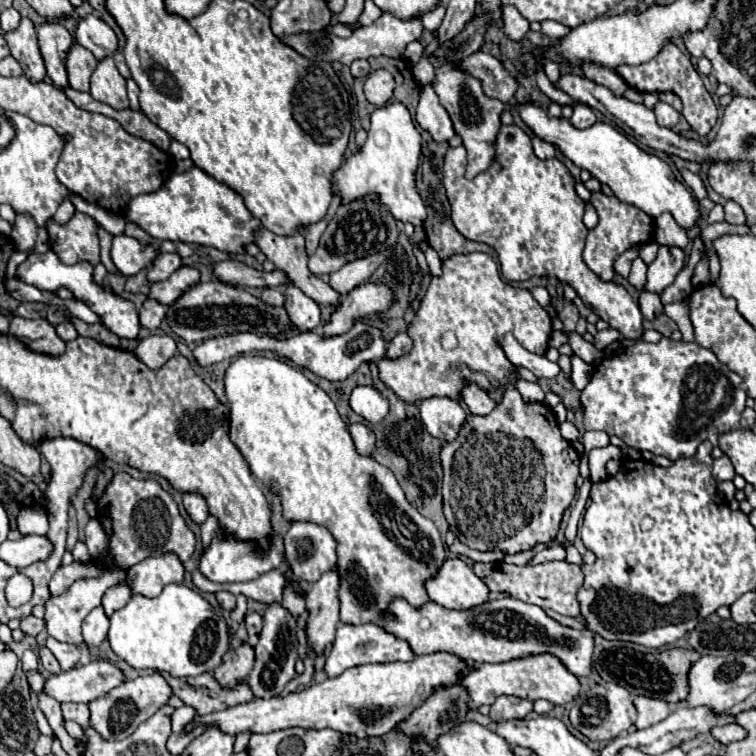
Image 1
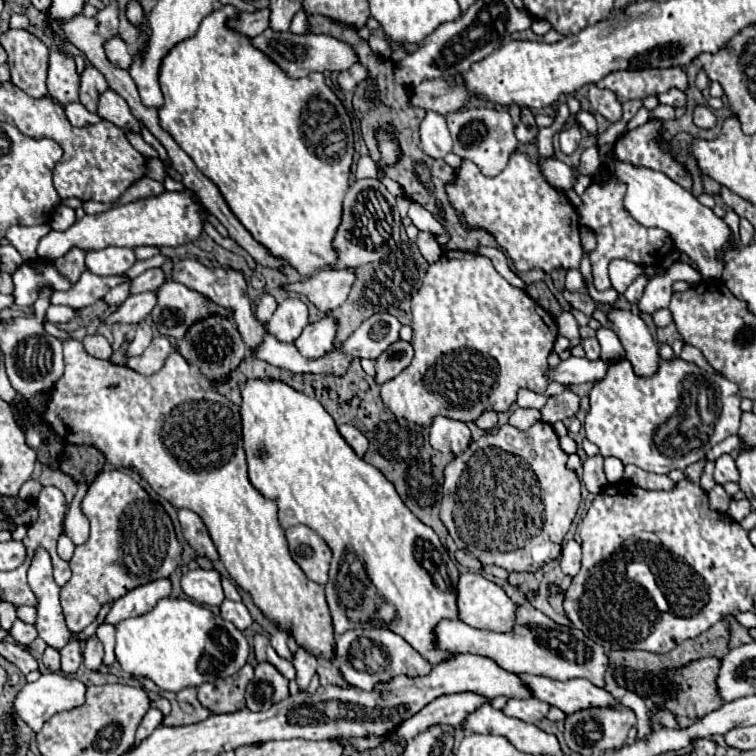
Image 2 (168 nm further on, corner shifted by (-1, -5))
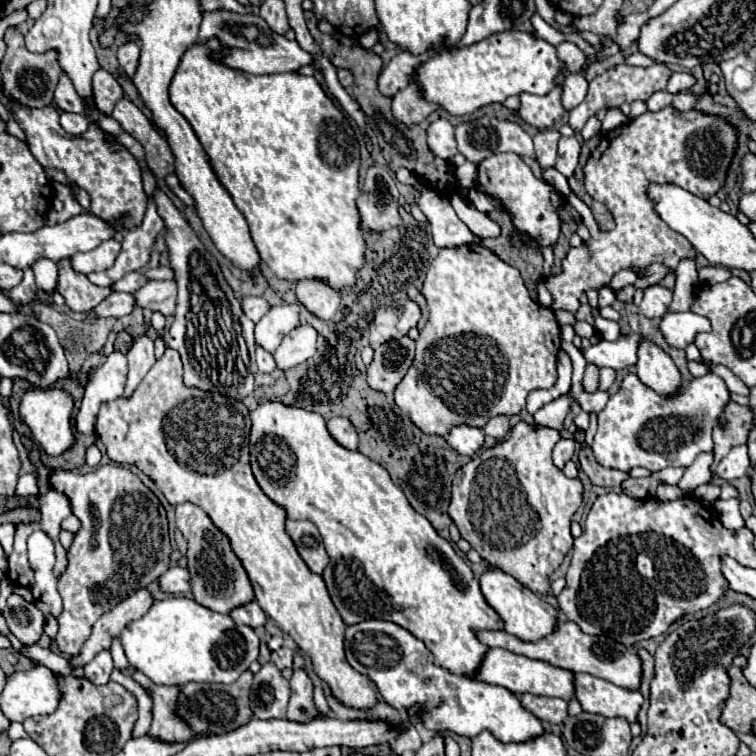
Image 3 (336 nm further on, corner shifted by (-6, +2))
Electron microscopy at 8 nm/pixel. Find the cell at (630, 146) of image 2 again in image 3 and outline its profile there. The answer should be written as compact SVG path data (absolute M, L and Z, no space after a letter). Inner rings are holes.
M672 106L658 112L646 112L630 120L626 126L606 132L598 150L594 150L584 164L584 188L612 212L616 228L600 232L590 210L580 210L580 200L570 196L568 204L582 216L582 222L590 230L590 240L582 242L578 248L570 248L562 260L562 272L546 278L546 288L554 298L552 308L576 312L580 294L610 284L610 278L618 270L630 268L642 278L650 264L664 264L670 268L658 284L674 290L678 262L696 258L698 252L684 236L678 236L666 222L662 222L658 212L654 212L654 202L648 198L648 186L652 182L678 184L698 198L708 200L724 186L736 146L738 132L726 118L704 114L700 110L678 112Z

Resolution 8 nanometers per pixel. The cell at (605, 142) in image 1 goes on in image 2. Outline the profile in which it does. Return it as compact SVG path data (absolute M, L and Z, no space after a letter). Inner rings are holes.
M597 145L601 165L613 167L617 179L627 187L623 205L629 211L629 215L639 221L645 227L657 227L671 235L675 247L681 253L687 253L699 267L699 273L705 281L717 281L721 279L723 271L723 259L717 261L717 253L727 251L729 245L729 227L723 219L719 219L709 207L701 205L697 197L693 197L687 189L683 189L679 183L669 179L661 171L653 171L647 167L633 167L631 163L619 161L613 155L613 145Z

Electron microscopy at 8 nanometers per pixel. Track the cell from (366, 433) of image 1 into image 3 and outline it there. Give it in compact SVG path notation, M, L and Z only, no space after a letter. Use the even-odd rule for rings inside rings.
M330 418L326 422L326 428L328 428L330 436L334 436L334 440L340 446L344 446L346 450L356 450L358 448L358 434L356 434L350 420L346 420L346 418Z

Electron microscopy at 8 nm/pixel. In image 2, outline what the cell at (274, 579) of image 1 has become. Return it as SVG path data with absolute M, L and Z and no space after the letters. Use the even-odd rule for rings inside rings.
M275 625L275 633L271 633L271 645L273 645L273 649L277 651L279 657L293 661L293 653L287 647L287 633L279 625Z

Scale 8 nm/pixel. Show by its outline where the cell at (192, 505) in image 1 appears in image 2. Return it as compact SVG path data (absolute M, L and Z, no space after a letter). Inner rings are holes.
M179 509L179 521L181 521L181 527L183 527L185 539L189 541L189 545L195 551L203 553L207 559L213 559L213 561L219 559L217 549L215 549L209 533L207 533L207 527L197 513L193 513L189 509Z

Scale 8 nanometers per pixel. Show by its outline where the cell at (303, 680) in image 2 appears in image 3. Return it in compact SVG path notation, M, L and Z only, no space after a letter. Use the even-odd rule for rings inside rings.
M298 670L292 674L292 678L288 680L290 684L290 704L288 704L288 714L286 718L292 722L310 722L318 718L318 710L314 708L314 700L312 700L312 680L308 678L306 670Z

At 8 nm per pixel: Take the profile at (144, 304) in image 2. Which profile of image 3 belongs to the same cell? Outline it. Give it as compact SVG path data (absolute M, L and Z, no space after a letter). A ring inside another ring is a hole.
M112 292L106 300L102 300L102 304L98 304L98 308L92 308L88 314L92 318L106 318L106 316L126 316L132 312L134 308L134 296L132 294L124 294L124 292Z

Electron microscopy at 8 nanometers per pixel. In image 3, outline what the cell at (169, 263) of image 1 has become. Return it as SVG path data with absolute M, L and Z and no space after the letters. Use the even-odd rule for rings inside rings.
M128 272L118 282L114 282L110 288L116 292L136 292L140 286L144 286L148 280L142 272Z

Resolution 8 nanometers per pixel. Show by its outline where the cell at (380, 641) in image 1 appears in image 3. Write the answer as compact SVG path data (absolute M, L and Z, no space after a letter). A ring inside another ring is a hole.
M364 620L364 622L352 624L346 628L344 646L346 646L346 658L348 658L350 666L354 670L358 670L360 674L370 676L374 680L378 692L390 706L394 706L396 710L406 710L406 712L414 704L422 706L420 712L412 720L416 724L422 724L426 730L432 730L436 734L454 732L454 734L466 736L466 738L474 738L482 730L488 730L494 734L494 738L498 738L502 742L526 742L544 732L542 722L534 714L530 714L526 708L522 708L520 700L510 690L506 690L502 686L492 686L492 684L486 684L480 680L468 680L464 676L456 676L456 674L436 666L432 654L424 646L424 642L420 642L416 636L412 636L408 630L404 630L402 626L398 626L394 622Z

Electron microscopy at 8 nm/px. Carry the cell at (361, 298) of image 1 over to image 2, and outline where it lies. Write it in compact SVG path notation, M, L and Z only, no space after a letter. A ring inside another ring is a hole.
M325 315L321 321L309 323L299 335L299 339L295 339L295 345L303 357L317 359L331 349L331 345L335 343L335 335L337 321L331 315Z

